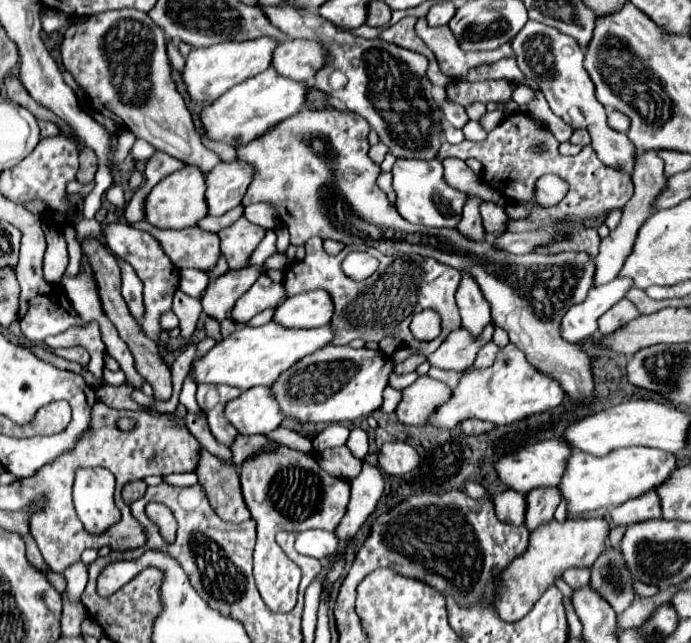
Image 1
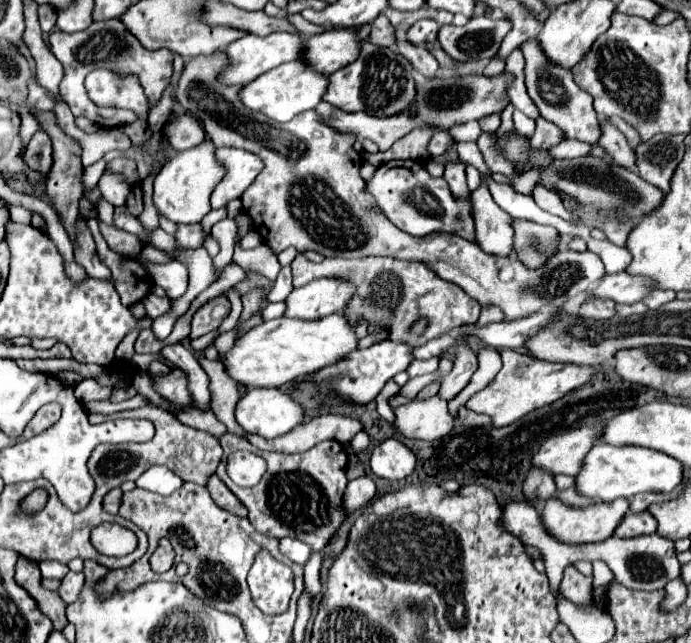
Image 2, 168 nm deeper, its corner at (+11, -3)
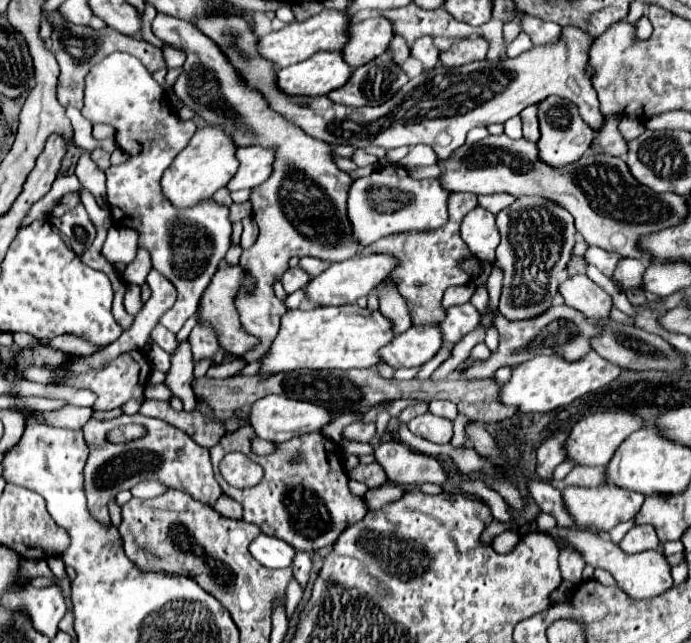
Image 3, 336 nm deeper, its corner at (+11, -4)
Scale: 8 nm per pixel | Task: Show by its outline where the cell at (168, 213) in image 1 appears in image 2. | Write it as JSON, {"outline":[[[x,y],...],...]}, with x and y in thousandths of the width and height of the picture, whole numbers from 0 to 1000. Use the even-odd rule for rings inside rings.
{"outline":[[[295,219],[287,229],[278,229],[272,235],[255,238],[226,272],[223,278],[223,322],[229,331],[249,347],[272,350],[272,347],[289,347],[292,337],[304,328],[304,300],[315,288],[315,281],[324,275],[324,263],[315,257],[310,244],[310,226],[307,219]]]}

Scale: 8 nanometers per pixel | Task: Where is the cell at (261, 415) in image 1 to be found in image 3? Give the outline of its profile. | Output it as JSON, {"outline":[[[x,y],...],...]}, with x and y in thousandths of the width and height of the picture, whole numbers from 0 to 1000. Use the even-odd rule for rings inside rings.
{"outline":[[[385,616],[385,619],[373,622],[362,638],[362,663],[370,669],[370,675],[376,681],[391,684],[391,687],[414,687],[434,675],[460,672],[478,656],[480,656],[480,647],[466,631],[457,631],[452,625],[411,619],[411,616]]]}

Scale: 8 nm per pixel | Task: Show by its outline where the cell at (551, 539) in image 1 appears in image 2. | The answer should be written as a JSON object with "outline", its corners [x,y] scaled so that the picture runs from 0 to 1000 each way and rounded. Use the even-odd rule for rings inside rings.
{"outline":[[[810,776],[790,779],[784,792],[784,816],[793,823],[793,832],[805,835],[805,841],[816,844],[868,844],[889,829],[891,816],[909,795],[909,776],[891,776],[883,782],[857,782],[848,792],[831,792],[816,785]]]}

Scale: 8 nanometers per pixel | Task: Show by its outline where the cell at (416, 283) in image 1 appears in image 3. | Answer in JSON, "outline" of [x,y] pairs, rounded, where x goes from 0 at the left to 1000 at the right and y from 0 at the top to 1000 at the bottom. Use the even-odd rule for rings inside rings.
{"outline":[[[660,299],[654,302],[654,308],[648,308],[648,345],[637,358],[564,364],[562,370],[550,370],[547,376],[524,389],[524,395],[538,395],[538,392],[573,395],[573,401],[579,404],[579,414],[564,426],[564,432],[576,442],[576,451],[590,467],[596,479],[599,507],[637,504],[643,498],[643,482],[637,479],[637,467],[645,448],[680,439],[677,426],[666,420],[666,401],[683,398],[677,383],[666,370],[666,348],[669,348],[669,339],[689,320],[692,320],[689,302]]]}

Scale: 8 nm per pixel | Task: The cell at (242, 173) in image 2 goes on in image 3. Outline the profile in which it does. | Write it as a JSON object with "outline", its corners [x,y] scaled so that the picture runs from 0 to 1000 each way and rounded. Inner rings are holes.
{"outline":[[[353,227],[344,230],[342,243],[347,249],[347,261],[342,274],[330,283],[330,295],[347,295],[347,292],[370,292],[376,289],[391,271],[397,255],[397,233],[379,230],[379,227]]]}

